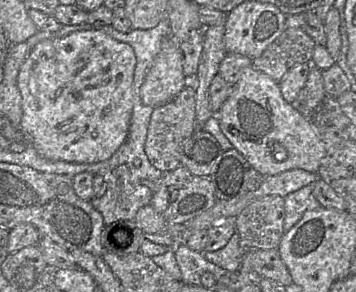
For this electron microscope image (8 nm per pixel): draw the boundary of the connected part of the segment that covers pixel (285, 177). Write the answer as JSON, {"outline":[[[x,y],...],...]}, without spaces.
{"outline":[[[292,169],[277,175],[264,177],[259,188],[255,190],[256,197],[279,195],[284,198],[289,193],[320,179],[318,173],[303,169]]]}

